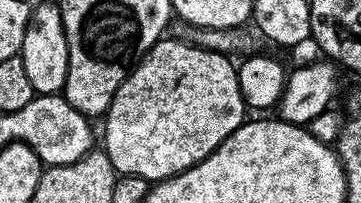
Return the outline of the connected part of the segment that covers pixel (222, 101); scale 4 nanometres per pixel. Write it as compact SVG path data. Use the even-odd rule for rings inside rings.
M161 37L150 50L144 54L144 58L133 66L128 72L128 76L122 81L122 85L114 93L114 97L110 101L110 105L106 108L108 115L104 119L104 143L102 149L110 157L112 167L117 175L137 175L149 181L159 181L161 179L169 179L171 175L182 173L186 169L190 169L198 161L202 161L210 153L214 153L218 149L218 145L222 145L222 141L226 141L226 137L230 137L230 133L234 133L246 121L246 104L240 86L238 85L238 77L236 76L238 67L234 62L231 63L229 56L222 51L211 51L210 49L202 49L195 47L192 43L185 41L183 38L168 39L169 37Z

